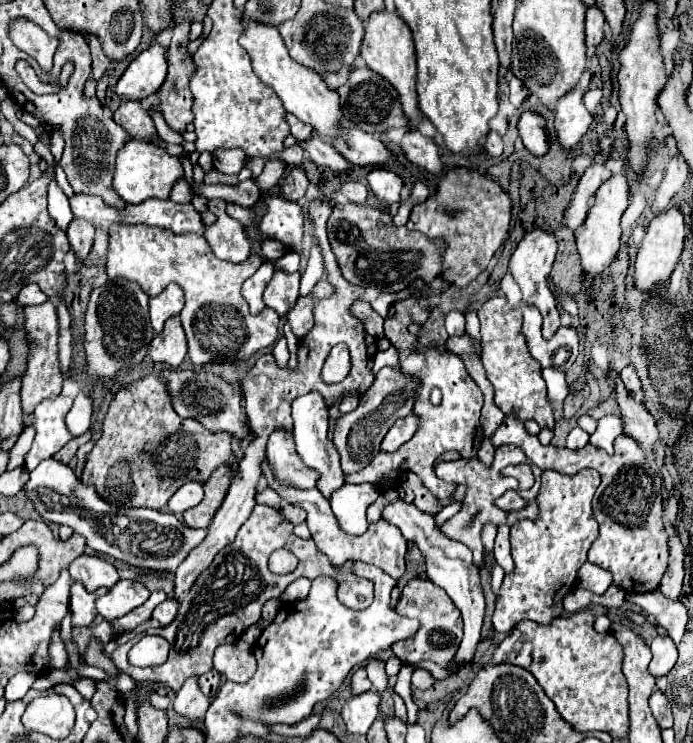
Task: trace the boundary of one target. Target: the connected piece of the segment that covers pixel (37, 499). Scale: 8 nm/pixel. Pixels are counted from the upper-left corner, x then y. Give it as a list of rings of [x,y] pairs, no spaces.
[[[43,461],[39,463],[37,469],[31,471],[31,477],[29,481],[25,483],[25,489],[27,489],[27,495],[29,499],[33,501],[35,509],[41,513],[43,519],[47,521],[53,521],[53,523],[63,523],[63,525],[69,525],[75,533],[83,535],[87,545],[93,549],[93,551],[99,551],[99,553],[105,553],[105,555],[111,555],[119,561],[125,561],[133,567],[139,567],[139,569],[145,569],[145,571],[153,571],[153,573],[173,573],[177,571],[179,563],[183,561],[177,561],[177,559],[185,559],[187,555],[181,553],[181,549],[185,547],[187,551],[195,549],[207,535],[205,529],[191,529],[187,527],[181,519],[177,519],[173,513],[167,513],[167,511],[155,511],[155,509],[147,509],[147,507],[115,507],[111,503],[107,503],[105,499],[99,499],[99,493],[95,491],[95,487],[91,485],[83,485],[83,481],[75,475],[75,471],[65,465],[65,463],[59,463],[59,461]]]

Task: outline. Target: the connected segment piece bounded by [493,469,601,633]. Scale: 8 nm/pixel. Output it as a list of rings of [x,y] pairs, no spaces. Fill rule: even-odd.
[[[545,469],[541,475],[541,491],[537,495],[541,515],[537,521],[517,521],[511,527],[511,555],[515,571],[505,575],[493,613],[497,633],[511,633],[515,623],[537,621],[551,623],[563,613],[563,597],[573,591],[577,569],[587,561],[591,543],[599,537],[599,525],[591,513],[591,499],[601,479],[595,469],[583,469],[575,475],[565,475]]]

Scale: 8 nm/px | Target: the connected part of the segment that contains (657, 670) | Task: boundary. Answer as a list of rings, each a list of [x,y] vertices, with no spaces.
[[[655,637],[651,643],[651,653],[653,653],[653,659],[649,665],[649,673],[653,677],[665,677],[677,661],[677,647],[675,647],[673,639],[671,637]]]

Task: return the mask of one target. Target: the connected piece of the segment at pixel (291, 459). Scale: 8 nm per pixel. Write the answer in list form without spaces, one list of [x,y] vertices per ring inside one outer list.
[[[275,431],[267,443],[267,461],[271,463],[271,471],[275,471],[275,479],[279,483],[287,483],[287,487],[313,489],[317,483],[317,473],[299,459],[293,443],[293,435],[287,431]]]

